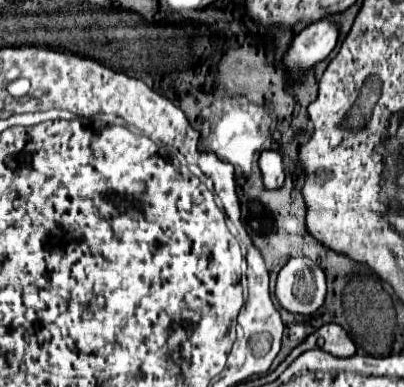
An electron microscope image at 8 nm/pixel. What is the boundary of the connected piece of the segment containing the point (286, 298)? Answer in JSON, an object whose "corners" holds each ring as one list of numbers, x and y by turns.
{"corners":[[291,258,279,272,275,296,283,310,291,314,313,314,327,294,323,270,309,258]]}

